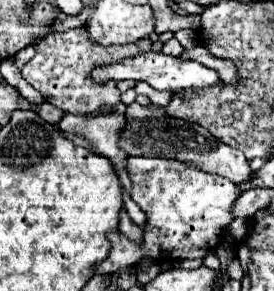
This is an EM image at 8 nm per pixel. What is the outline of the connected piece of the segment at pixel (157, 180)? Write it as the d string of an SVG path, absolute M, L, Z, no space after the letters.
M130 156L128 174L134 184L132 198L146 212L144 242L136 246L120 232L108 234L112 250L110 256L96 266L96 274L114 274L138 264L144 256L156 262L166 260L166 256L172 260L204 260L220 246L224 232L234 220L232 206L242 194L238 184L170 158Z

